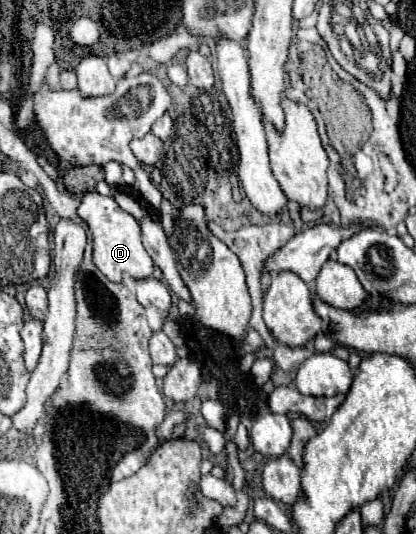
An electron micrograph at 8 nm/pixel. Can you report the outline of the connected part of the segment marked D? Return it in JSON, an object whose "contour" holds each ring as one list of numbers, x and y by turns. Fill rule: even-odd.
{"contour":[[88,192,84,194,80,208,78,208,80,218,88,224,92,232,92,248,94,248,94,264,106,278,112,282,122,282,122,276,128,274,134,280,144,280,150,278,154,272,154,264,146,248,142,246,142,232,140,224,126,214,114,198,102,196,98,192]]}

